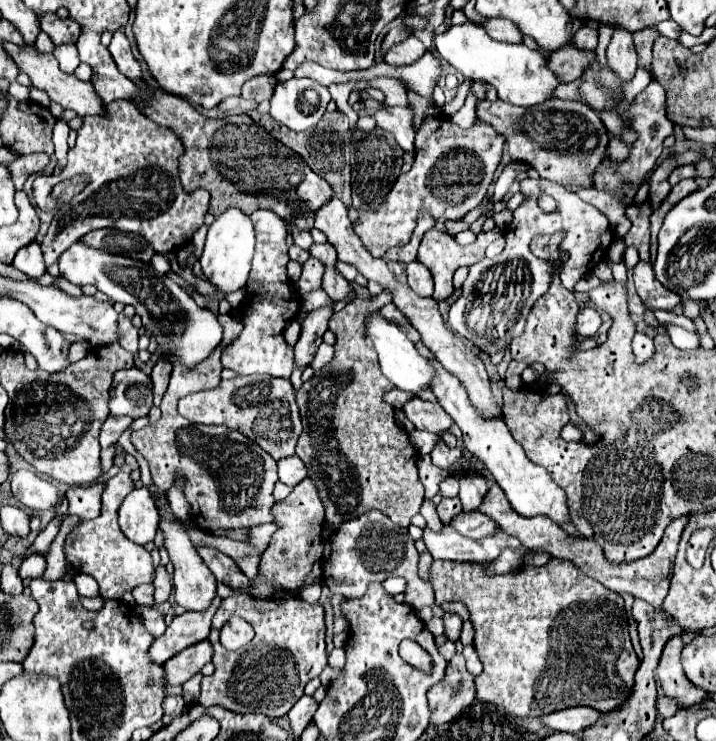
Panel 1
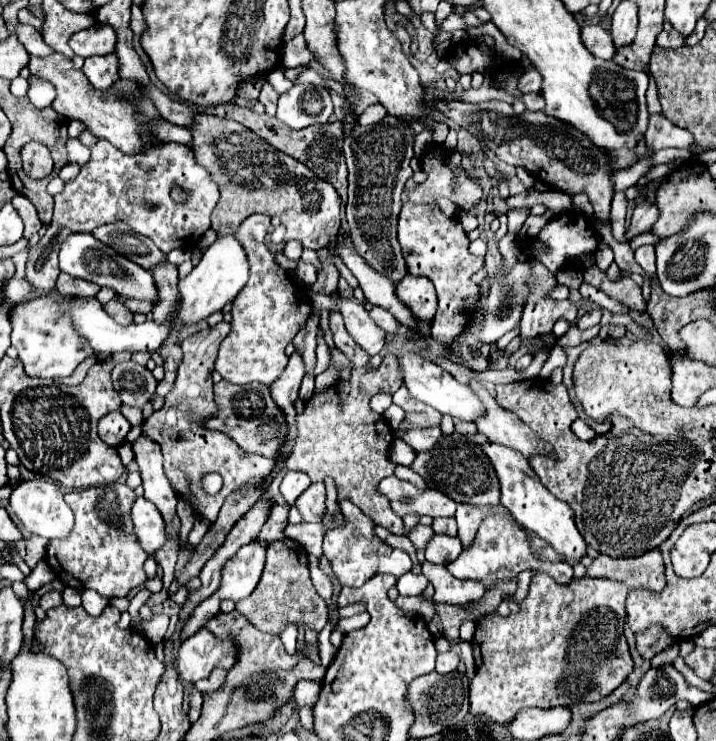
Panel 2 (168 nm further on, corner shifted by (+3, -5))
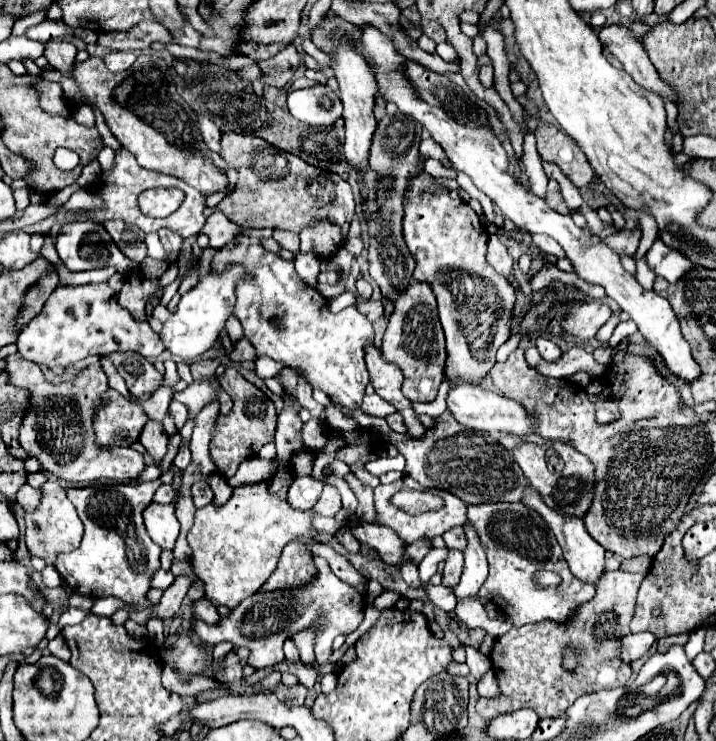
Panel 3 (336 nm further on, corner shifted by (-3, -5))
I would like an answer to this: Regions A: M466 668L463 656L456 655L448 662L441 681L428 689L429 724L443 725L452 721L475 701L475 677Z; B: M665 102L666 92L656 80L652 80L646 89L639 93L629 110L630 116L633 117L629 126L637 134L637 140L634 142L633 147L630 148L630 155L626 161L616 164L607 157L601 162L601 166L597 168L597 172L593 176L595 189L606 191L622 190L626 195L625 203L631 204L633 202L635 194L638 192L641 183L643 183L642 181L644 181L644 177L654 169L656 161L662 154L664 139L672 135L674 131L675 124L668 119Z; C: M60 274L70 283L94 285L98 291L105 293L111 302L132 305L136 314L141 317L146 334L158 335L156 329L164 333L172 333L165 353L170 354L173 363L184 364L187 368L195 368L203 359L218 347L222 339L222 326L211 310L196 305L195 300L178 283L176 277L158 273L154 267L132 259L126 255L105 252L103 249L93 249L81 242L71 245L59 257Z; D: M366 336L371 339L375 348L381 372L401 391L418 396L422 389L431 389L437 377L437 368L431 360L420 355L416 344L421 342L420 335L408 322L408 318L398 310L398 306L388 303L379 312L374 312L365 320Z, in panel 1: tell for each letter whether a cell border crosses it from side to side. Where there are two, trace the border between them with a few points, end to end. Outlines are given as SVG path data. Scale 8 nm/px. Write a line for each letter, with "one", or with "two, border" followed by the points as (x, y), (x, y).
A: one
B: one
C: one
D: two, border (379, 312), (381, 316), (393, 322), (415, 344)

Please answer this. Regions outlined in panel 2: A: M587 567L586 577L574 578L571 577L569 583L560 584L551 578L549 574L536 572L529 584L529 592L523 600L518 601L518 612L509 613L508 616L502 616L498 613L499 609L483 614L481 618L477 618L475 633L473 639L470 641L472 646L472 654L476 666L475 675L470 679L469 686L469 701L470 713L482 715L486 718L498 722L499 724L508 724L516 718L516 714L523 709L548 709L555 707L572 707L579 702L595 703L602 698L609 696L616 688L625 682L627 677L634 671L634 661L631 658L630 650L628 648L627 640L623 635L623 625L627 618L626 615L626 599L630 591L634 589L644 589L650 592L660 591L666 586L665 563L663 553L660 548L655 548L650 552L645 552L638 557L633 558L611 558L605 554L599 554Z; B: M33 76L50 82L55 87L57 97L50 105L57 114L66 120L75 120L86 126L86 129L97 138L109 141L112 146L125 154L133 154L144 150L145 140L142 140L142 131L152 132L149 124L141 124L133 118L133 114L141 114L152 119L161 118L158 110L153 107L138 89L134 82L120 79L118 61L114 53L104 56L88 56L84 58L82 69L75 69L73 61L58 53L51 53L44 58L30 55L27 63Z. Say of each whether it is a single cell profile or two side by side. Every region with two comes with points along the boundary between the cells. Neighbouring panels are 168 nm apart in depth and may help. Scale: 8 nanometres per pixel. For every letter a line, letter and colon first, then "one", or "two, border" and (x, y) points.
A: two, border (585, 577), (614, 580), (621, 583), (629, 591)
B: two, border (82, 69), (81, 71), (88, 82), (96, 89), (109, 89), (119, 78)

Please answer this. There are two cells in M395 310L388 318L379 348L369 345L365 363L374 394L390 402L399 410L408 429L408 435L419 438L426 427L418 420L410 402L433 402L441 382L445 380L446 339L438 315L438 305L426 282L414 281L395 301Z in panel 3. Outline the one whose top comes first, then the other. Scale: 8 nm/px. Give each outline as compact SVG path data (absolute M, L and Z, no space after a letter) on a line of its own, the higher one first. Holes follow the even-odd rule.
M414 281L395 301L395 310L388 318L380 346L384 361L400 368L403 374L401 391L410 402L433 402L441 382L445 380L446 339L438 315L438 305L426 282Z
M369 345L366 349L365 363L374 394L378 394L401 412L408 435L417 438L423 435L426 427L418 420L417 414L411 408L410 400L407 400L401 391L404 377L400 368L384 361L380 349L374 345Z

